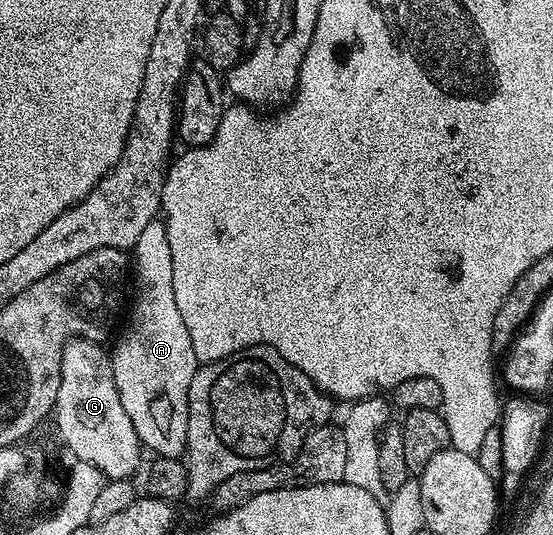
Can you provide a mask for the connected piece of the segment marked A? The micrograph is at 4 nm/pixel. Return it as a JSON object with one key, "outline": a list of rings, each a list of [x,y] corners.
{"outline":[[[160,219],[146,223],[142,235],[138,235],[138,243],[134,243],[130,251],[130,269],[134,277],[136,273],[136,306],[128,317],[128,326],[125,327],[116,350],[113,348],[110,353],[114,383],[118,387],[122,407],[126,407],[126,415],[130,415],[130,423],[134,423],[134,431],[138,431],[141,446],[145,450],[153,449],[156,457],[180,457],[185,452],[188,388],[190,379],[194,379],[198,368],[194,343],[190,343],[190,333],[186,331],[182,311],[178,311],[178,303],[174,303],[173,267],[174,259],[170,259],[167,224]]]}

